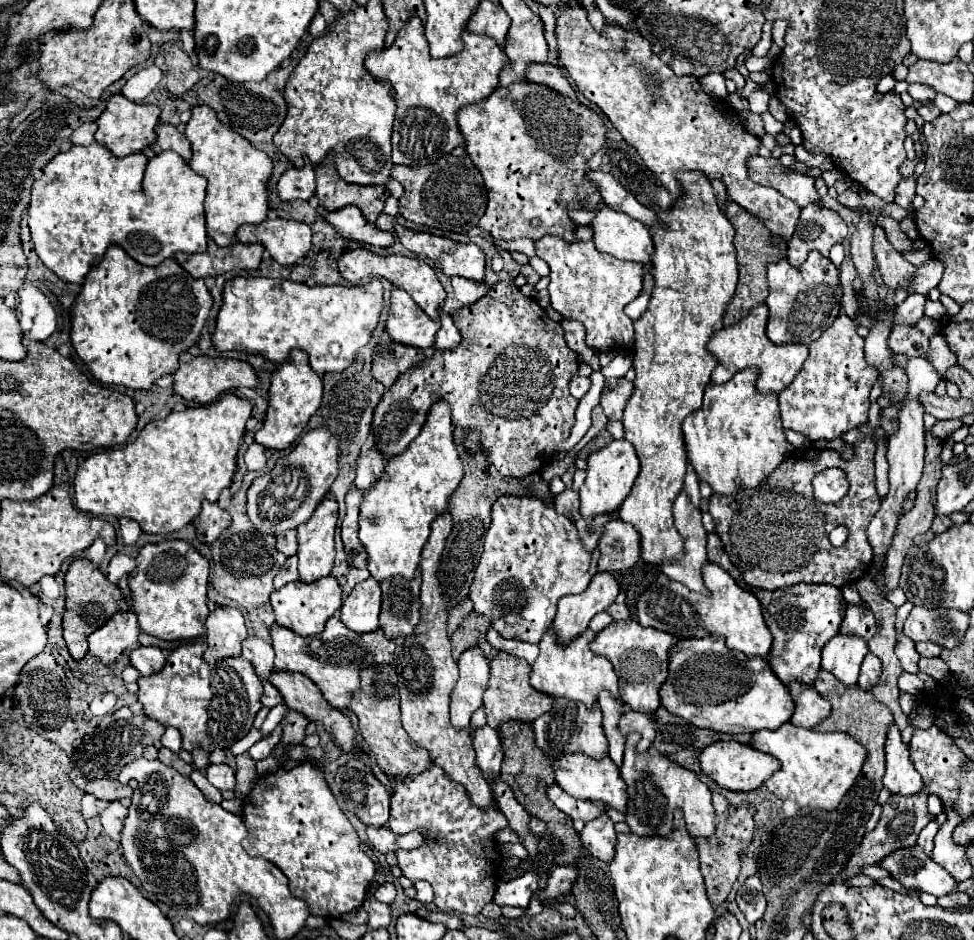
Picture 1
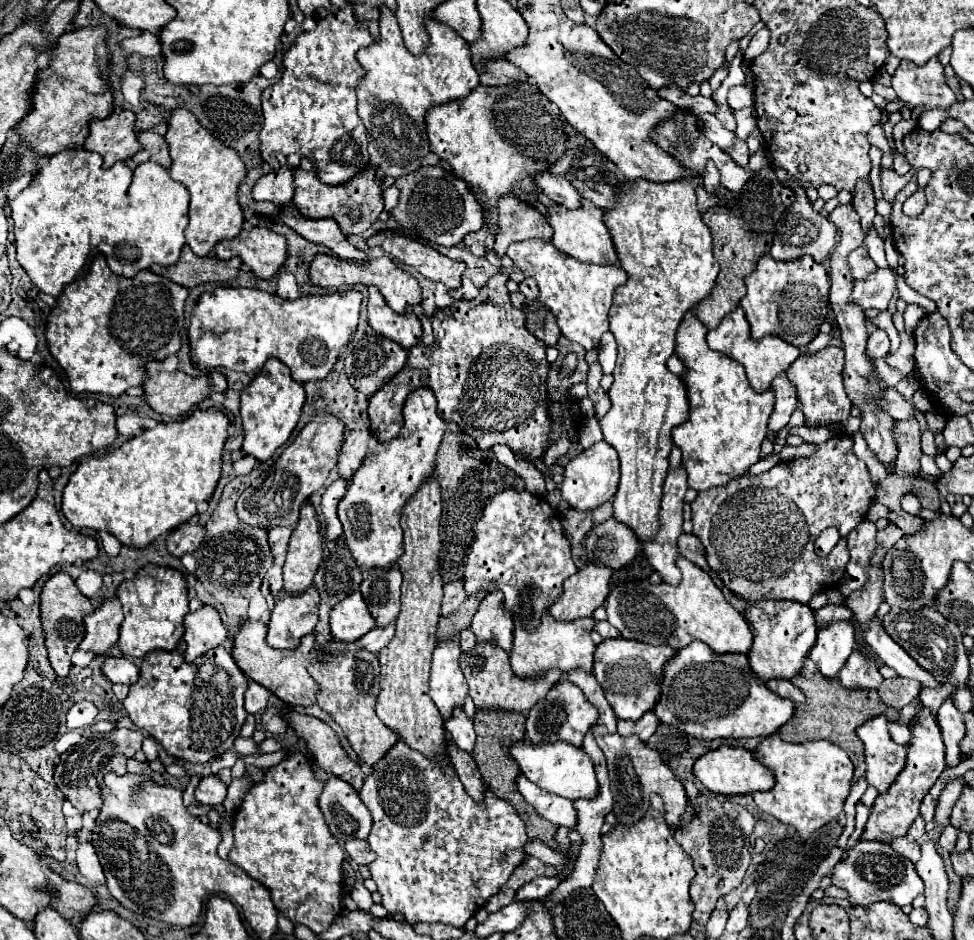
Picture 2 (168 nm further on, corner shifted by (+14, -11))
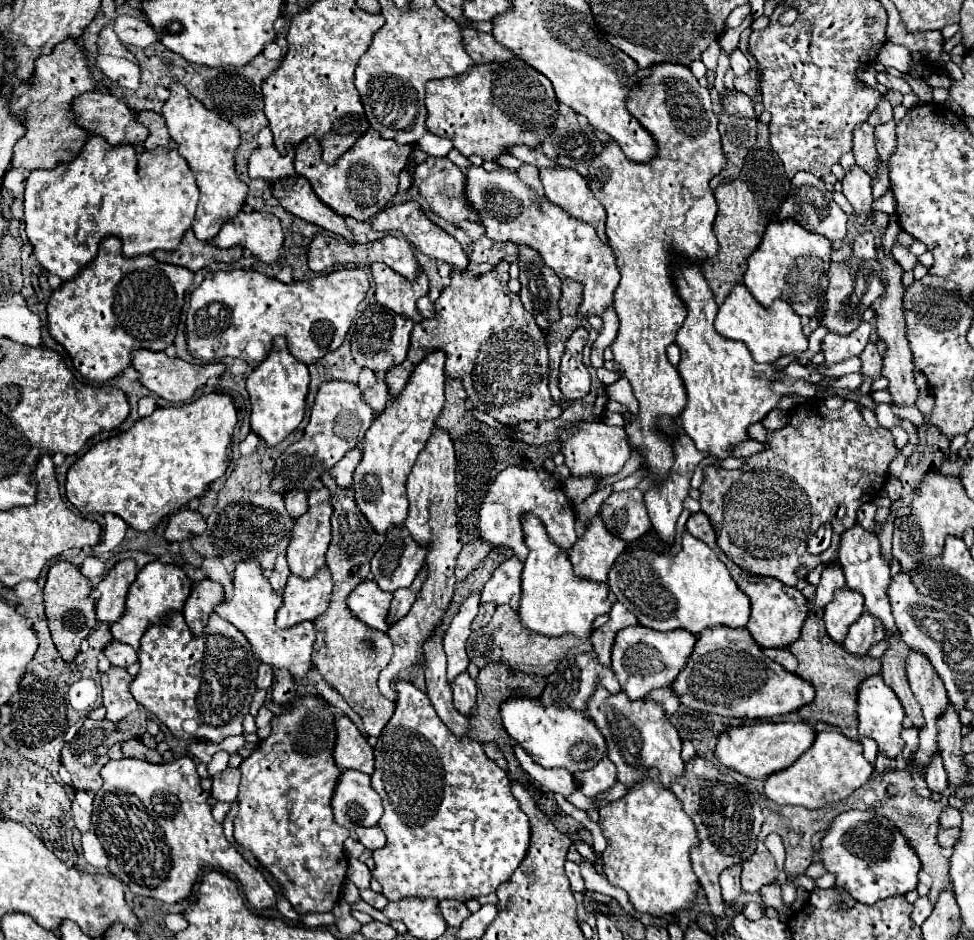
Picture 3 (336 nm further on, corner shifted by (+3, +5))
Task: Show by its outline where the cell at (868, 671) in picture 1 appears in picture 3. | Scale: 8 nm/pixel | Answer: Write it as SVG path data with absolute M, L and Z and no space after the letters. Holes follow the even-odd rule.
M865 612L847 630L847 640L843 640L843 648L853 654L867 654L867 650L873 644L881 642L883 638L885 638L883 624L879 624L879 620L875 620L875 616Z

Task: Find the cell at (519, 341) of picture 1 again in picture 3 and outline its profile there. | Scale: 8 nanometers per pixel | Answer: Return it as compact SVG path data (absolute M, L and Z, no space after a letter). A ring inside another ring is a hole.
M499 262L491 272L485 272L481 276L473 276L469 270L463 272L451 272L451 284L443 288L439 300L435 306L435 316L429 320L421 320L415 324L411 332L411 346L407 352L407 358L403 364L391 368L385 376L389 394L397 396L403 386L407 384L413 368L433 350L445 350L445 372L449 378L463 378L463 386L467 390L469 400L473 406L495 420L503 424L519 424L527 420L543 422L543 420L555 420L547 418L547 412L539 408L541 400L553 400L547 386L547 374L549 374L549 356L547 356L547 344L543 330L535 324L535 318L521 306L521 300L517 294L513 294L507 286L509 282L509 264Z

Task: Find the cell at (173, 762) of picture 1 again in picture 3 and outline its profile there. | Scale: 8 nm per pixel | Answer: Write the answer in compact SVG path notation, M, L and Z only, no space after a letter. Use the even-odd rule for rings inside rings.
M141 740L123 742L123 744L121 744L121 750L123 750L123 756L129 756L129 758L145 758L145 760L149 760L149 762L163 762L161 754L159 754L157 750L147 748Z

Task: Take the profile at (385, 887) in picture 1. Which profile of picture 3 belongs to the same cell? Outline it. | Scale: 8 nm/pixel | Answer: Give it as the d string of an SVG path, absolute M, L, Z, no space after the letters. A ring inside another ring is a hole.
M349 858L347 878L349 878L357 888L369 888L369 882L371 882L371 870L369 870L361 860Z

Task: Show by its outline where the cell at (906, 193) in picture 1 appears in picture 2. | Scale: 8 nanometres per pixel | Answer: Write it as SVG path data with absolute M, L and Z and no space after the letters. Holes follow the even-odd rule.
M884 170L880 174L880 178L882 178L882 194L884 194L884 200L886 202L892 202L896 198L896 194L908 184L908 180L912 178L912 174L898 176L894 170Z

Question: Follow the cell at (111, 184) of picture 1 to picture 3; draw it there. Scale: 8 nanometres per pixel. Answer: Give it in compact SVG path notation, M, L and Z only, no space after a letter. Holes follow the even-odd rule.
M93 134L73 162L59 164L53 170L35 170L29 174L25 186L25 232L33 244L39 264L47 272L57 274L61 280L71 280L97 256L97 246L105 236L119 236L123 242L123 256L127 258L151 254L155 250L175 250L185 230L191 228L197 200L199 190L195 176L177 150L159 148L155 152L143 152L137 166L137 152L131 144L111 146L105 138Z

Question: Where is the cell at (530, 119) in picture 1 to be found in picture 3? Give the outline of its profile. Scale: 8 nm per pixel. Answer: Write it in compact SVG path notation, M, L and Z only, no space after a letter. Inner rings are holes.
M511 58L507 62L473 66L467 74L463 72L455 78L429 80L425 88L429 132L451 140L463 156L477 154L481 158L493 158L493 156L505 154L505 148L513 144L525 144L525 146L537 148L539 142L553 130L553 118L559 114L557 104L559 102L555 98L551 82L519 58Z

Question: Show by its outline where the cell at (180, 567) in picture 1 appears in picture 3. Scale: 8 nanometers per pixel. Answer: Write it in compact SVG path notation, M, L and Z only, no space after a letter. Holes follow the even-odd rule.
M159 560L149 562L145 568L139 570L137 580L131 584L127 600L125 600L125 612L123 616L111 624L111 634L115 640L125 642L129 646L133 646L136 651L140 648L139 640L145 632L145 628L149 628L151 624L159 624L163 622L167 616L167 610L181 610L189 592L191 592L191 580L187 578L187 574L175 566L175 564L161 564Z

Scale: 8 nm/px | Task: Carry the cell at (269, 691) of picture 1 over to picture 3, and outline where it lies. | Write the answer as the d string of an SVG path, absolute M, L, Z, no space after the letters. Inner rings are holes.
M259 664L259 670L257 670L257 688L269 690L271 684L273 684L273 668L267 666L267 664Z

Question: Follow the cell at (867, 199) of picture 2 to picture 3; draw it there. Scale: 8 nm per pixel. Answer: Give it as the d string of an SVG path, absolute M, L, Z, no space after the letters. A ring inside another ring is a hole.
M867 122L859 124L859 128L855 128L855 136L853 136L853 154L857 164L867 170L867 174L871 178L875 178L875 164L877 164L877 150L875 150L875 138L873 138L873 126L869 126Z

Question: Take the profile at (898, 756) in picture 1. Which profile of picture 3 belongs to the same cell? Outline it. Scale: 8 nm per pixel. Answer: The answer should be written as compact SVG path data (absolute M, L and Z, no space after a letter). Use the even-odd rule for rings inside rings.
M881 674L869 676L859 684L859 690L857 690L857 716L859 716L859 726L857 726L859 734L873 738L883 754L887 754L889 758L895 758L903 752L905 742L901 740L899 734L903 730L901 724L903 724L905 712L903 712L903 706L899 704L899 698L895 696L895 692L883 682Z

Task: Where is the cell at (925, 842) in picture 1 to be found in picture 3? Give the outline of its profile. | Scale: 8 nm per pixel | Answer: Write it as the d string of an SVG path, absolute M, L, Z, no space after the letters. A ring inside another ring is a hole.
M935 754L931 758L931 762L927 764L925 782L927 782L931 792L943 792L947 788L947 772L943 768L943 760L941 760L939 754Z

